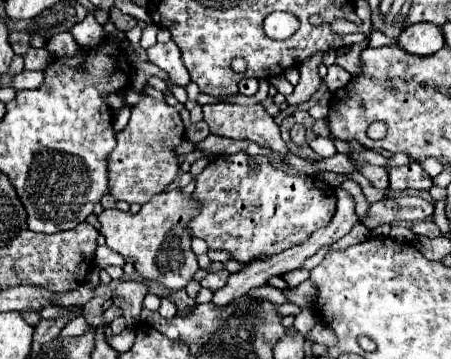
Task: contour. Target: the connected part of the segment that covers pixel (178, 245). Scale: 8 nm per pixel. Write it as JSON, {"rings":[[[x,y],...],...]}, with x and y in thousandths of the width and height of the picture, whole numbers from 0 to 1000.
{"rings":[[[381,526],[337,549],[302,599],[266,582],[235,582],[217,610],[226,621],[222,649],[235,660],[235,682],[248,699],[266,705],[275,721],[302,721],[297,744],[319,777],[364,788],[377,811],[395,811],[412,799],[439,755],[439,727],[421,694],[421,649],[412,632],[430,593],[430,554],[408,549],[399,526]]]}

